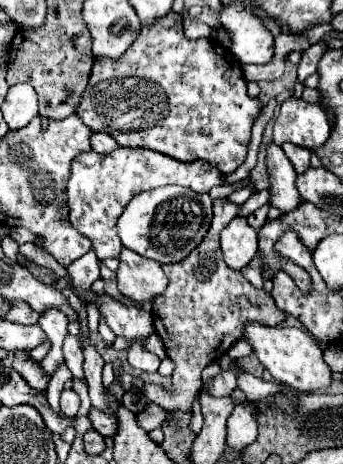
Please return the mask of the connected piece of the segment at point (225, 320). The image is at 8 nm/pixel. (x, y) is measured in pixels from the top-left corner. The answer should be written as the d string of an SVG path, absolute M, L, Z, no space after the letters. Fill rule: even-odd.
M227 197L223 199L215 199L213 201L213 221L211 221L211 229L203 241L203 245L199 245L199 249L195 249L195 253L191 253L191 257L187 257L187 261L181 261L179 265L163 265L163 271L169 279L169 285L165 289L163 295L155 297L153 303L153 325L155 325L155 333L161 337L161 341L165 343L167 355L169 359L175 363L173 369L173 395L169 395L163 387L145 387L143 393L149 401L165 407L167 411L191 411L191 403L195 399L195 395L201 391L201 371L213 363L219 361L235 341L239 341L243 337L243 321L263 321L265 325L279 325L285 317L285 313L281 309L277 309L275 299L271 297L271 293L267 293L265 289L257 289L253 287L239 271L233 271L225 265L223 261L223 253L219 247L219 233L223 227L227 227L227 223L239 215L241 205L231 203Z

